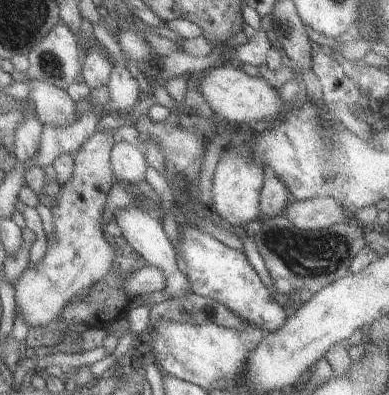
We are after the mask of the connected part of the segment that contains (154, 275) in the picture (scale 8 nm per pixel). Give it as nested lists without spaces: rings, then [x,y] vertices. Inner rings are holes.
[[[145,265],[132,272],[121,285],[123,294],[128,299],[136,296],[162,291],[165,286],[163,273],[157,268]]]

